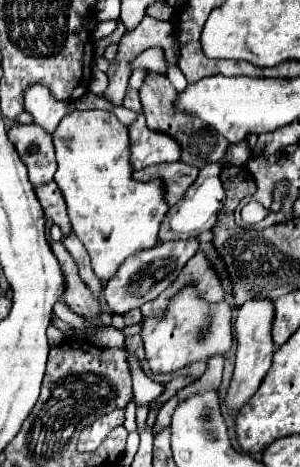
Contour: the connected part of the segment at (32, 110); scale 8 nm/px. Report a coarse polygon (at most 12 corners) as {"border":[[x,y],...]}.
{"border":[[32,83],[24,91],[24,111],[54,133],[74,103],[58,101],[48,87]]}

